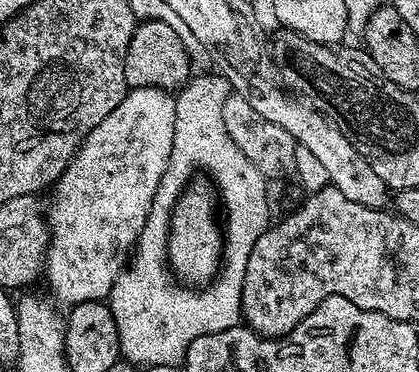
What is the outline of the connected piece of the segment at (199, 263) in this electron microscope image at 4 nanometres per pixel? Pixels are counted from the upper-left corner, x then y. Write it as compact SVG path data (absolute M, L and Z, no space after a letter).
M192 180L175 202L171 225L167 229L167 264L174 280L187 287L210 285L223 256L223 231L217 220L217 193L206 180L199 180Z

